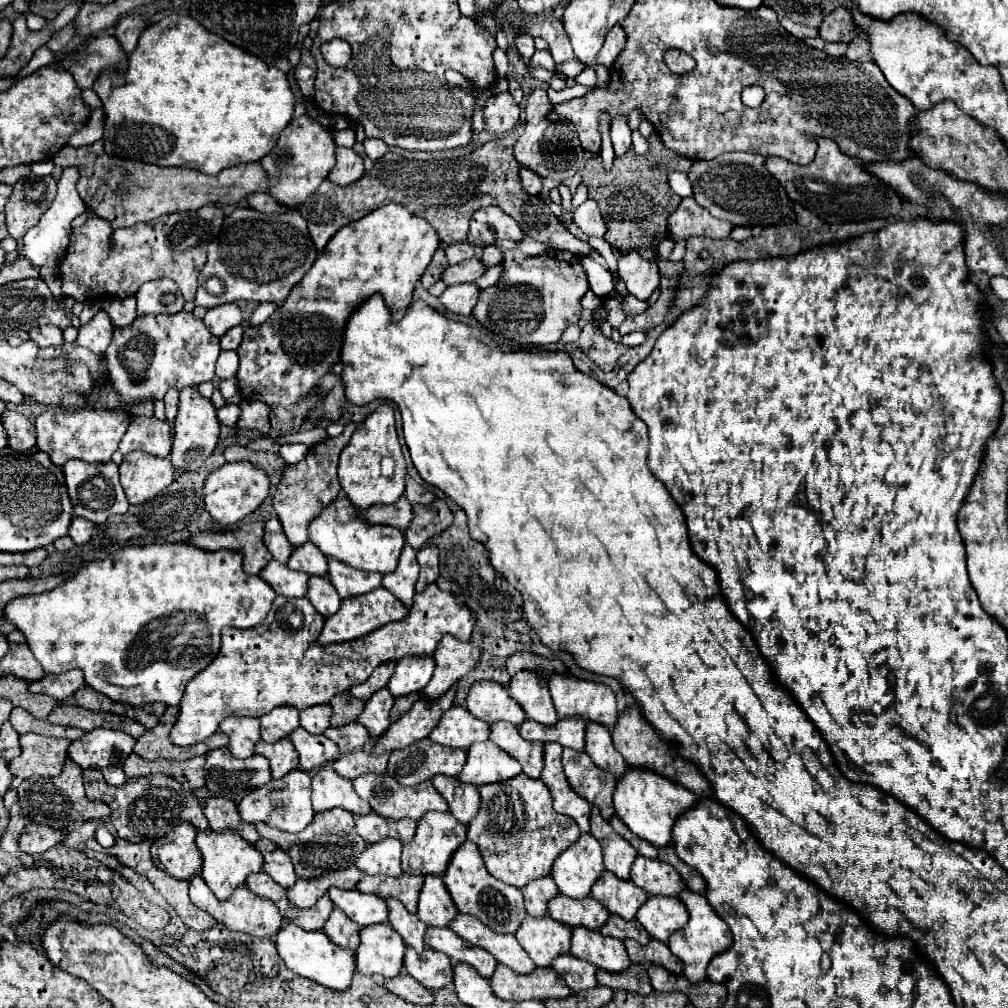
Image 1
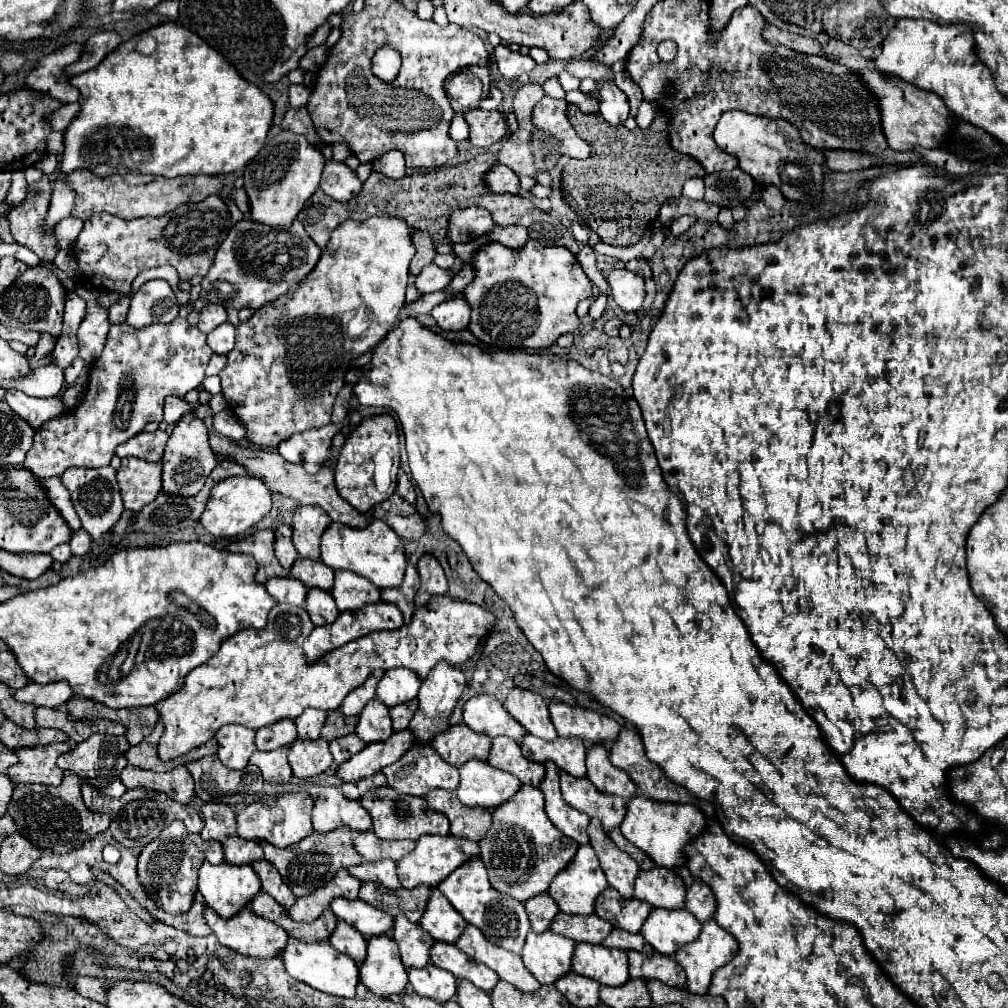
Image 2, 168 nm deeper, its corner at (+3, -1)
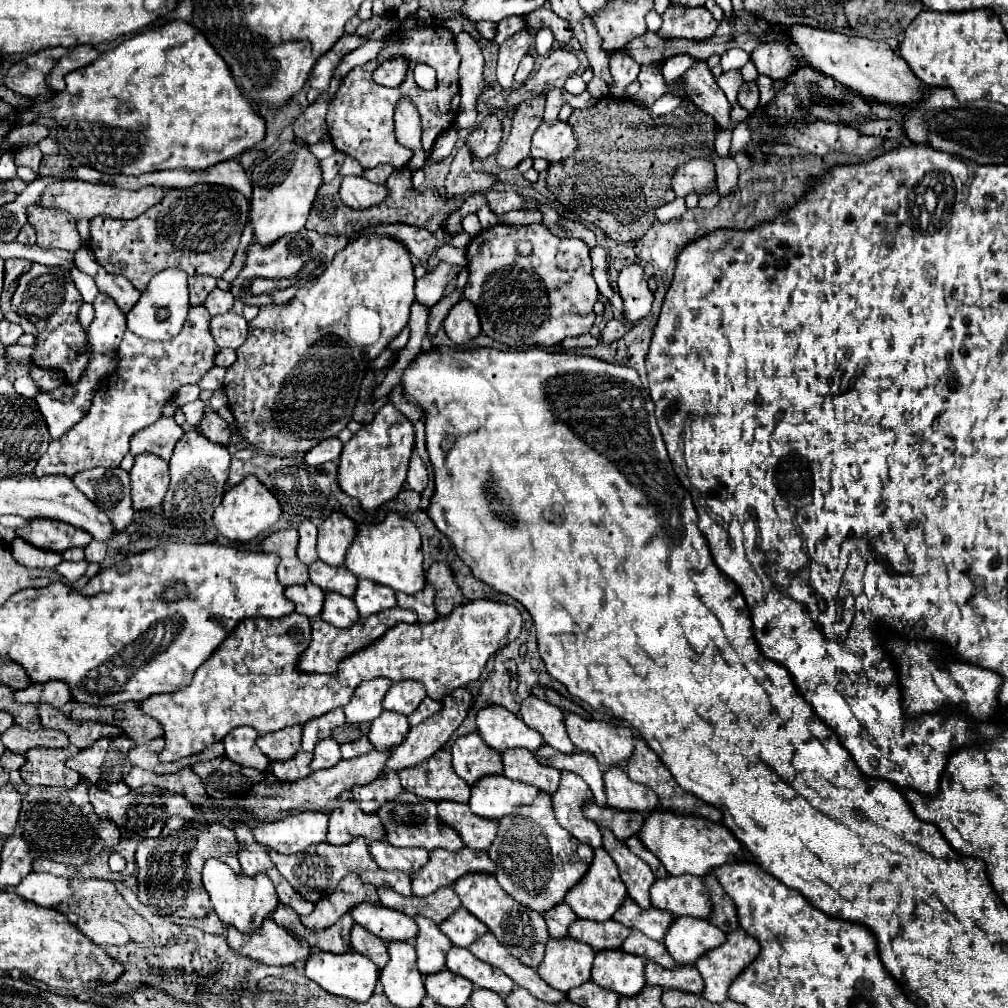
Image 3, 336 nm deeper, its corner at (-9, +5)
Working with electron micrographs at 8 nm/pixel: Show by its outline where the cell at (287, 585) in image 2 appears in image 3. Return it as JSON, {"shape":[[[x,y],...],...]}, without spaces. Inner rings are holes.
{"shape":[[[306,582],[306,584],[296,584],[284,588],[284,594],[288,600],[296,604],[296,612],[306,614],[308,618],[316,618],[322,610],[324,602],[324,590],[320,590],[316,584]]]}

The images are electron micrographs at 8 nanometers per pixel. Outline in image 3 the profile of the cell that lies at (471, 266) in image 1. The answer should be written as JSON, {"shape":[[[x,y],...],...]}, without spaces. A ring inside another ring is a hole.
{"shape":[[[438,262],[434,270],[426,272],[420,280],[416,280],[416,300],[426,306],[434,306],[442,298],[452,278],[454,278],[454,272],[450,270],[450,264]]]}

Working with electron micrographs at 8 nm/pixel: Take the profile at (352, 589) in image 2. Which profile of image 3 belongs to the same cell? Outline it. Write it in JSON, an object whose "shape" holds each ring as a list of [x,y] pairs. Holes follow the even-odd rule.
{"shape":[[[358,580],[352,598],[362,618],[396,606],[394,590],[388,590],[388,586],[376,586],[376,582],[368,582],[368,580]]]}

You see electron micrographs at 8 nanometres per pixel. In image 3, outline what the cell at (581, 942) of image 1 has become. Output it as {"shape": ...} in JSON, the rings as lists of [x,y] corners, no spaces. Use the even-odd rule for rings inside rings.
{"shape":[[[600,950],[592,964],[592,980],[620,996],[636,996],[644,988],[644,958],[624,950]]]}

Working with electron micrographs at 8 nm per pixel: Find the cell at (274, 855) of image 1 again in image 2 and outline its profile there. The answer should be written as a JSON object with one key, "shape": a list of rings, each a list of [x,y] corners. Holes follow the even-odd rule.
{"shape":[[[260,860],[260,862],[252,864],[252,868],[262,880],[262,892],[270,894],[282,908],[286,908],[286,910],[292,908],[292,902],[296,902],[296,896],[284,884],[284,880],[276,872],[276,868],[272,868],[272,864],[268,864],[266,860]]]}

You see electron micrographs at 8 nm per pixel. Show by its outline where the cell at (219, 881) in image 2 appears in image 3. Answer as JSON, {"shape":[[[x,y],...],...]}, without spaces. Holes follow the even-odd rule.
{"shape":[[[210,858],[204,864],[202,882],[210,894],[212,908],[216,910],[220,920],[224,924],[236,926],[240,932],[246,932],[246,934],[254,932],[264,922],[264,918],[268,918],[270,912],[278,906],[278,894],[272,886],[272,880],[266,874],[256,874],[254,878],[244,874],[234,874],[224,862],[216,858]]]}

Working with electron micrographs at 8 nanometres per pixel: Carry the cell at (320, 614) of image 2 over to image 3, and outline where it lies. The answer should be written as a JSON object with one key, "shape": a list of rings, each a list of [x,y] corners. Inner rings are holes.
{"shape":[[[326,594],[320,618],[336,628],[348,628],[360,618],[360,614],[356,614],[356,606],[352,606],[352,598],[342,594]]]}

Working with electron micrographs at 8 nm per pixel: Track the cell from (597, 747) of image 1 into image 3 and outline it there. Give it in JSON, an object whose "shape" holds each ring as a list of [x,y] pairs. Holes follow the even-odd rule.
{"shape":[[[612,766],[604,772],[604,788],[608,806],[620,808],[620,810],[654,810],[658,806],[656,792],[652,792],[648,786],[642,786],[634,780],[630,780],[620,766]]]}

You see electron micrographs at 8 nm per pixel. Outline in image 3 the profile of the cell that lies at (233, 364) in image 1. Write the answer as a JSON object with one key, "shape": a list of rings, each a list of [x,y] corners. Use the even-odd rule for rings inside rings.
{"shape":[[[220,350],[218,356],[216,356],[216,366],[222,366],[222,368],[228,368],[236,362],[236,352],[234,350]]]}

